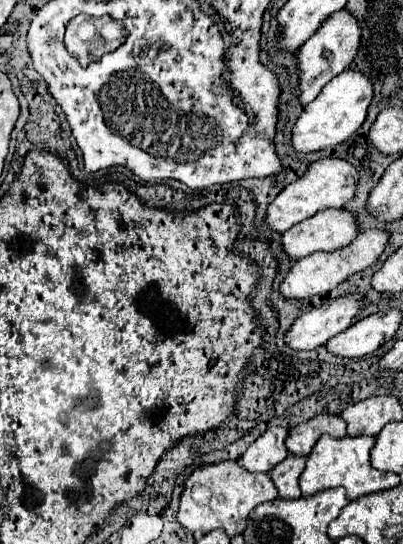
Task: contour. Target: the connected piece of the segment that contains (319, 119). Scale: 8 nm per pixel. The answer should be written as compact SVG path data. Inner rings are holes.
M354 69L342 71L330 83L324 85L320 95L312 103L308 103L304 107L302 115L298 117L298 121L292 129L294 149L298 153L310 153L310 151L328 149L336 143L346 141L364 123L372 97L374 97L372 83L370 83L370 79L366 79L366 75L362 75L362 71L354 71Z

